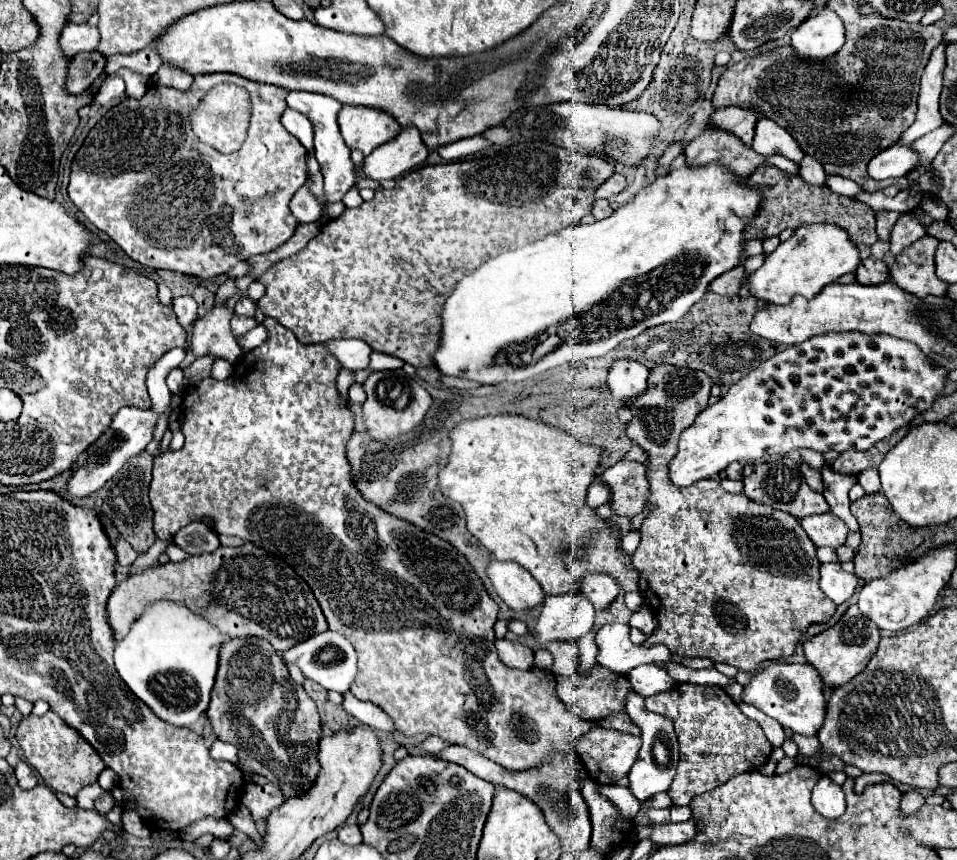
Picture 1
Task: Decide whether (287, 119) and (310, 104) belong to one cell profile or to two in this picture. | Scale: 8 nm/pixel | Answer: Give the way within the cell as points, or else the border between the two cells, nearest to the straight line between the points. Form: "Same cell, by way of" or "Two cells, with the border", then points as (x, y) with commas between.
Two cells, with the border (288, 107), (301, 112), (311, 121), (314, 128), (314, 151)

